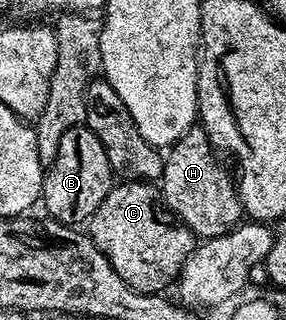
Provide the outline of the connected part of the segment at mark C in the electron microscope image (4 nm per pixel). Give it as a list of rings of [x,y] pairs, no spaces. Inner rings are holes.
[[[122,181],[110,188],[108,197],[100,201],[100,209],[88,220],[88,234],[94,244],[108,257],[112,269],[134,291],[145,295],[165,292],[166,286],[173,284],[181,276],[182,267],[194,252],[196,236],[183,223],[178,222],[166,209],[159,188],[154,183],[141,181]]]

